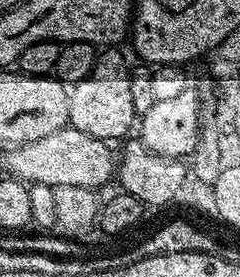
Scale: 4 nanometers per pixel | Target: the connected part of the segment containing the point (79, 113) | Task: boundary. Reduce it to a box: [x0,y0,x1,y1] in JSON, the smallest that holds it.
[69,49,136,141]

